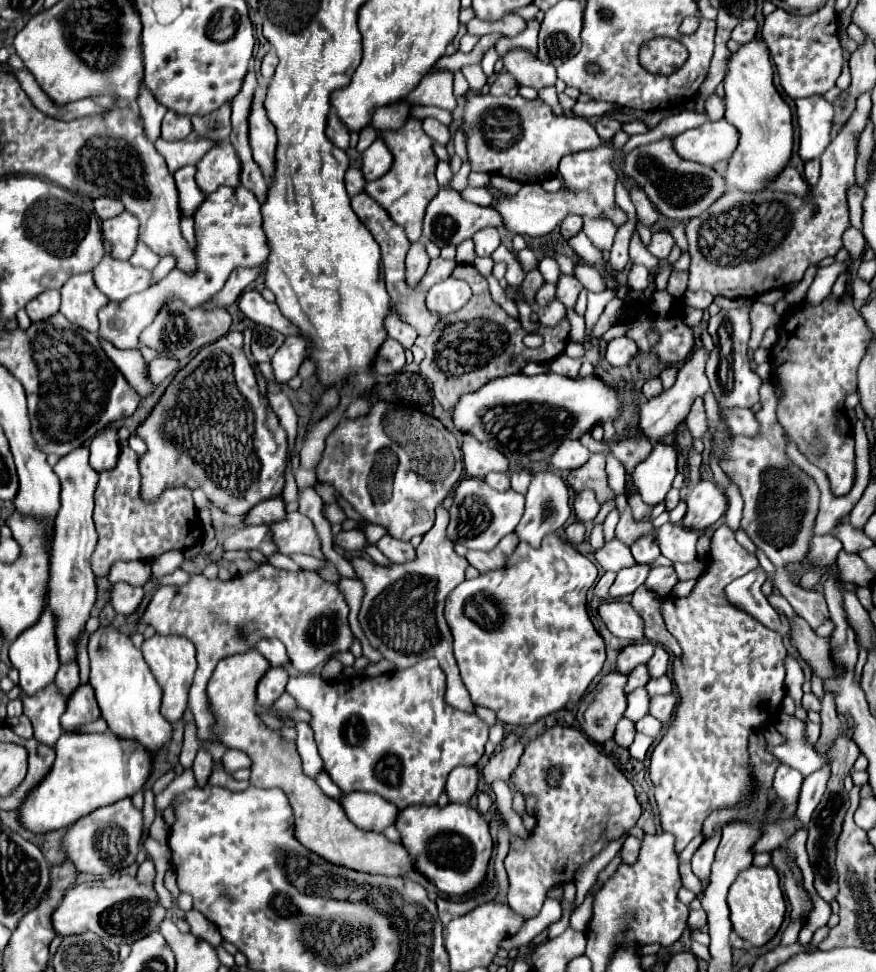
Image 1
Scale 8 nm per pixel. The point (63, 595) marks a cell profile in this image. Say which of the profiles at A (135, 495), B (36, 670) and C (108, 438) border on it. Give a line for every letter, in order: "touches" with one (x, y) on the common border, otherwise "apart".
A: touches (94, 526)
B: touches (55, 629)
C: touches (89, 461)

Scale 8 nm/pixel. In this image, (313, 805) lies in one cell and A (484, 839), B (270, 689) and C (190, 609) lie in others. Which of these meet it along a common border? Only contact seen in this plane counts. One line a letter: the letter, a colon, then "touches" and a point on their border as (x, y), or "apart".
A: touches (408, 854)
B: touches (256, 686)
C: touches (207, 684)

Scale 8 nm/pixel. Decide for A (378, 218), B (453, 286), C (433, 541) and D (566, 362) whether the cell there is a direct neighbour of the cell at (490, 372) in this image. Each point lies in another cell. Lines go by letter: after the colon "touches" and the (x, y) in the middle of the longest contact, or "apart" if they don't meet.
A: touches (432, 331)
B: touches (469, 298)
C: apart
D: touches (556, 357)

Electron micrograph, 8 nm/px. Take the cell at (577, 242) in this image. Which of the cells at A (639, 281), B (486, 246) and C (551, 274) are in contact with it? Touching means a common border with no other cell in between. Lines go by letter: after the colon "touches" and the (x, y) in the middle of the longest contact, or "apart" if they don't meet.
A: apart
B: apart
C: apart

